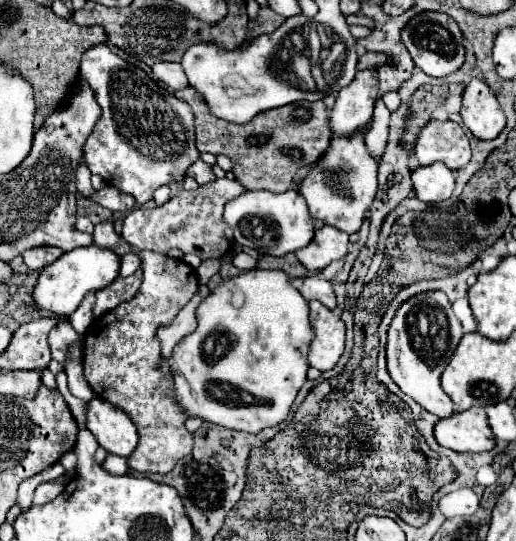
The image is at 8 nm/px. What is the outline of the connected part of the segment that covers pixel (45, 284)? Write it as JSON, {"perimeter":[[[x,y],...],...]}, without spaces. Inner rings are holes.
{"perimeter":[[[92,243],[68,251],[58,261],[44,267],[42,275],[36,281],[32,299],[38,309],[46,309],[56,315],[72,315],[86,297],[86,293],[108,287],[110,283],[114,283],[114,279],[118,279],[118,275],[120,275],[120,255],[116,255],[112,249],[104,249]]]}

